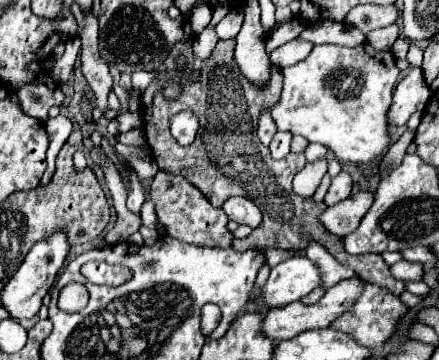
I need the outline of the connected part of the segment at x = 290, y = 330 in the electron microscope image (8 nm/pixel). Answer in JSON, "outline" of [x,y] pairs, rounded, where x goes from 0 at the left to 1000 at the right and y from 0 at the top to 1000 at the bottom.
{"outline":[[[781,778],[772,783],[768,794],[749,800],[740,811],[740,822],[718,839],[718,844],[686,844],[686,839],[667,839],[649,856],[622,856],[604,872],[599,894],[595,894],[595,922],[599,933],[608,933],[613,944],[663,944],[667,933],[695,922],[695,917],[718,917],[718,911],[740,911],[740,906],[754,906],[754,894],[777,878],[777,867],[786,867],[790,856],[804,850],[804,839],[822,822],[822,806],[827,806],[827,783],[822,778]]]}

